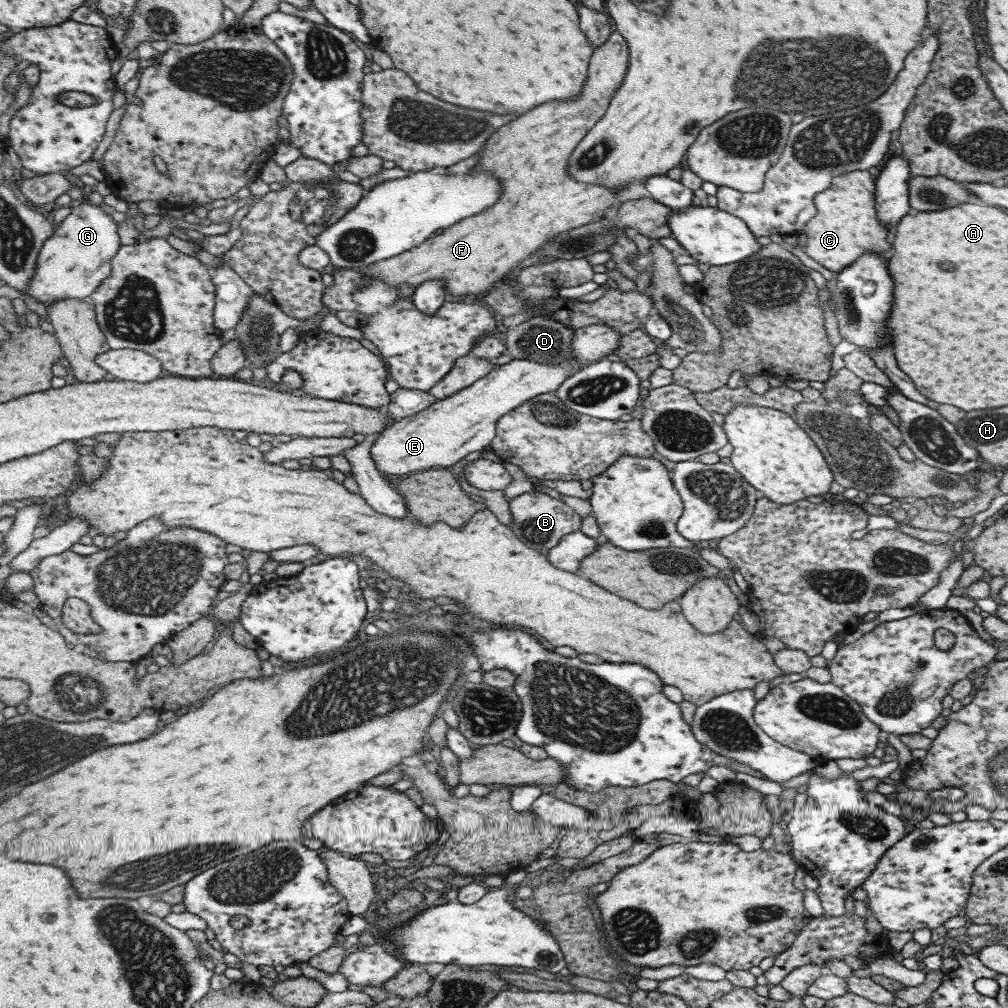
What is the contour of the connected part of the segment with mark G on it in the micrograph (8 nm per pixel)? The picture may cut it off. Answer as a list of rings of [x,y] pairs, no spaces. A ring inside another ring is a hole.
[[[81,204],[56,227],[55,234],[43,245],[37,260],[35,277],[25,290],[47,309],[59,300],[87,300],[103,286],[113,272],[113,260],[122,248],[119,223],[103,208],[93,204]]]

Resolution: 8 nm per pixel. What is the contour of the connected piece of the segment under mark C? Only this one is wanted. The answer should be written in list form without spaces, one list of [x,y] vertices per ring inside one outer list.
[[[851,171],[831,179],[830,185],[814,196],[816,213],[803,225],[807,242],[802,250],[806,257],[830,272],[841,272],[867,252],[885,254],[891,250],[887,244],[887,230],[879,226],[875,216],[874,180],[868,171]]]

